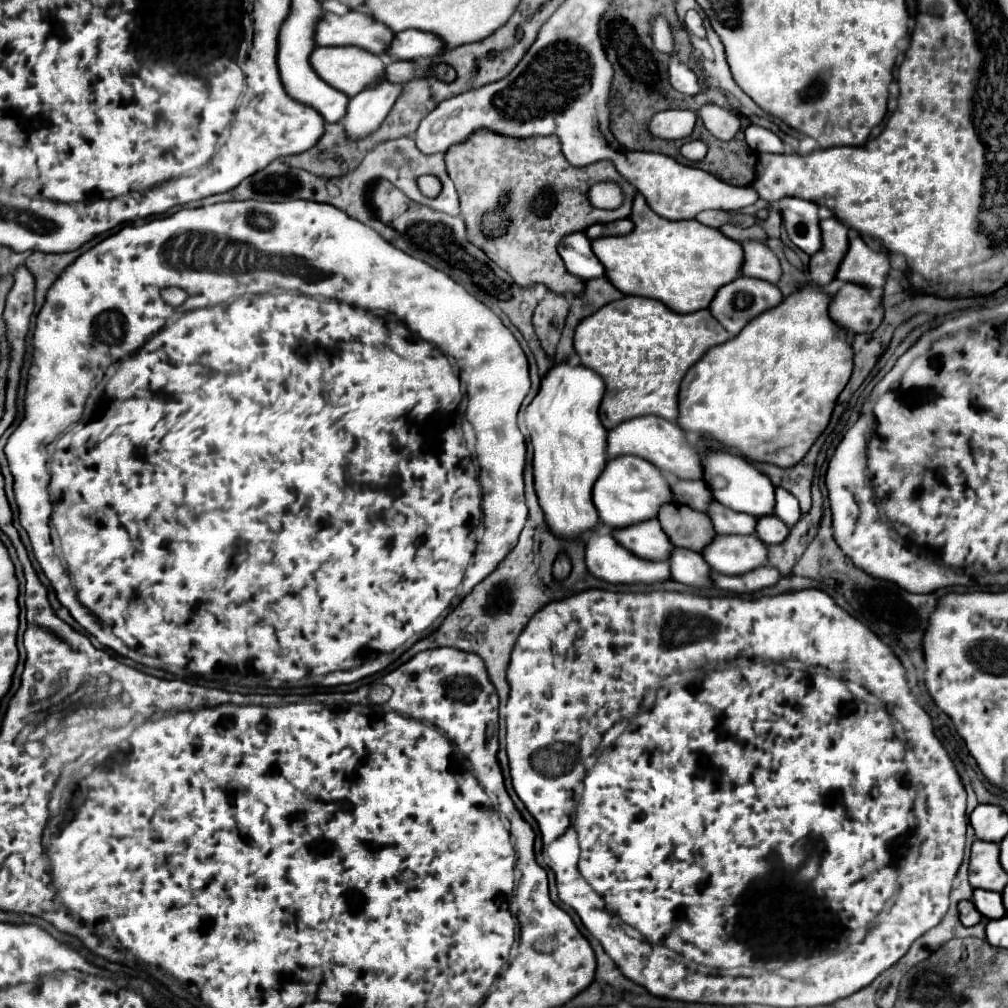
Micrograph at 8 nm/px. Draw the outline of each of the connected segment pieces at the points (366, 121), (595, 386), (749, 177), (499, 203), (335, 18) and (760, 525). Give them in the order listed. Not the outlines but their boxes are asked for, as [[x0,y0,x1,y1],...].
[[342,81,402,139],[526,361,608,537],[690,119,758,185],[446,129,638,295],[314,11,394,55],[756,515,788,545]]

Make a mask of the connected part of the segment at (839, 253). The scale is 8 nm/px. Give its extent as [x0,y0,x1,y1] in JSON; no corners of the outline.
[810,217,848,285]

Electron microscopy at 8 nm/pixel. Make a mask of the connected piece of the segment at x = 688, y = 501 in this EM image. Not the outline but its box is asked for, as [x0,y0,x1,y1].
[670,479,712,511]

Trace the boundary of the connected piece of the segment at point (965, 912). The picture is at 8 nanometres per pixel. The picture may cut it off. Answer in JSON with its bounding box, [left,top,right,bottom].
[958,901,982,927]

